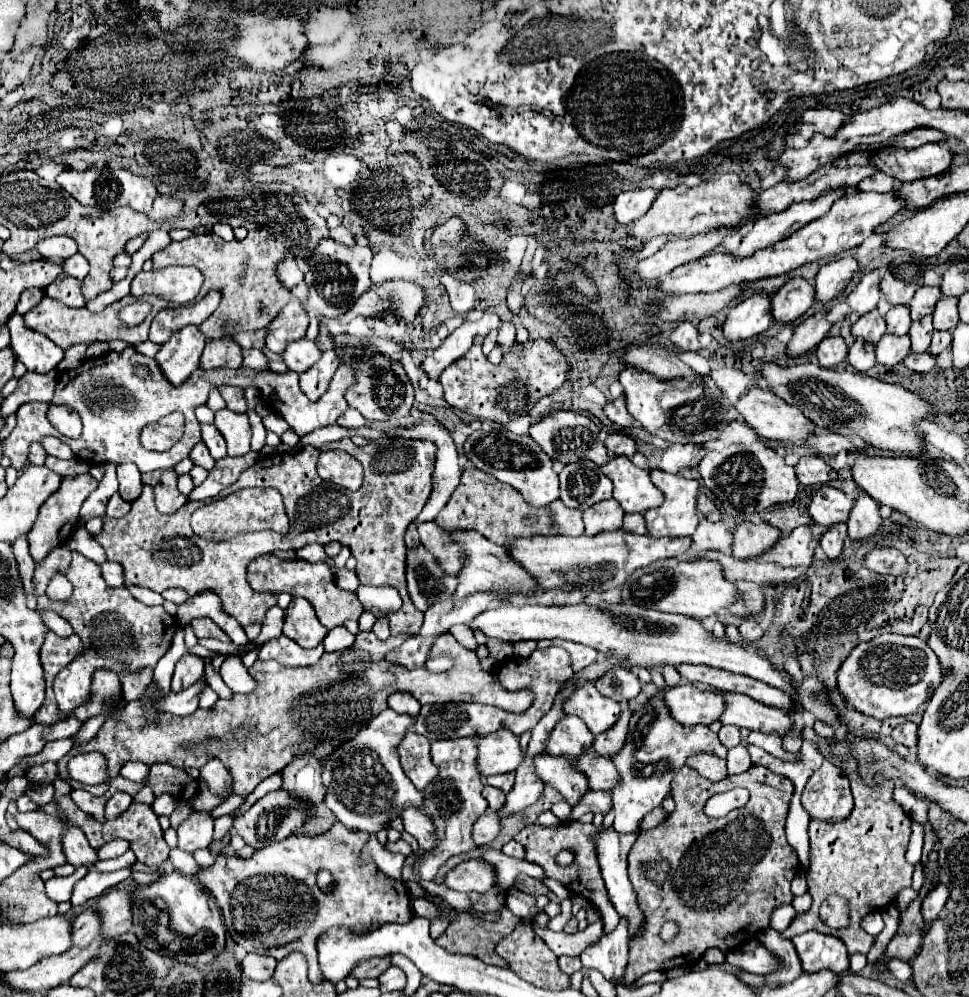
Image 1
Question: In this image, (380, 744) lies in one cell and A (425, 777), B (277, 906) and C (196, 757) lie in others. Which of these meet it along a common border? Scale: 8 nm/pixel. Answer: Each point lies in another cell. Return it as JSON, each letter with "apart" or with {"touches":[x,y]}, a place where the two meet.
{"A":{"touches":[402,766]},"B":{"touches":[352,829]},"C":{"touches":[355,733]}}

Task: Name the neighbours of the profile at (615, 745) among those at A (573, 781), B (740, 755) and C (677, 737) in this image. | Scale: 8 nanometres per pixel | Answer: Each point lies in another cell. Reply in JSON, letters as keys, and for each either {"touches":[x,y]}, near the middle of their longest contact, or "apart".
{"A":"apart","B":"apart","C":{"touches":[625,737]}}

